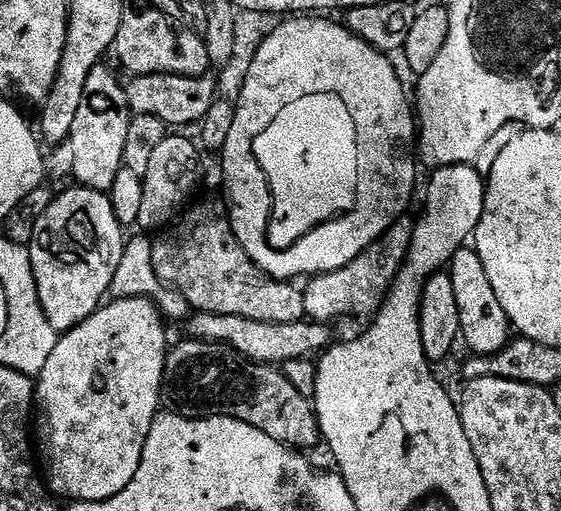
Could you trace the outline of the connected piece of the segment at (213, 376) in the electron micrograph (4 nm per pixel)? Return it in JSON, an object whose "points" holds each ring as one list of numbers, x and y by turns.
{"points":[[181,340,165,355,161,396,164,405,181,418,237,418,286,448,309,450,322,441,317,412,314,403,301,395,300,388,283,371,253,362,218,342]]}

